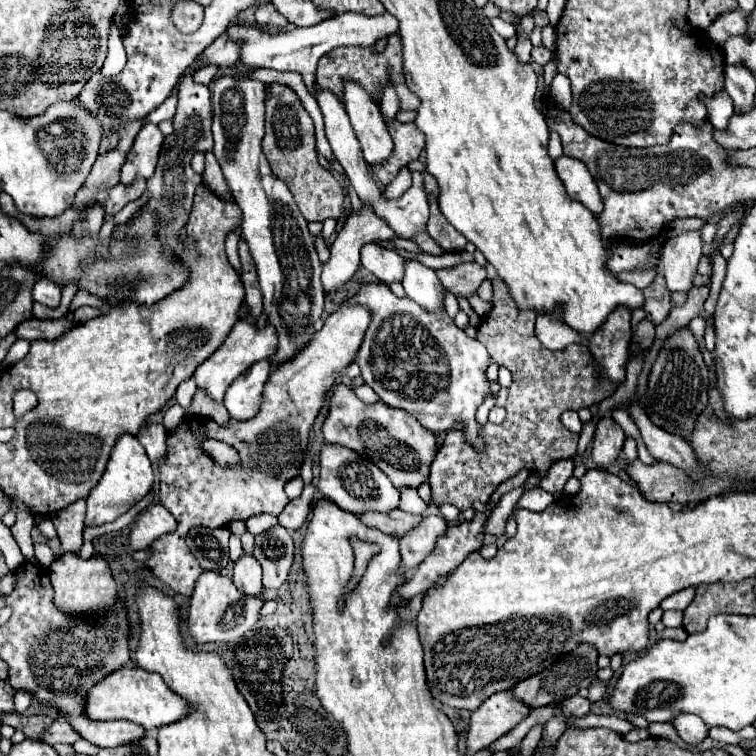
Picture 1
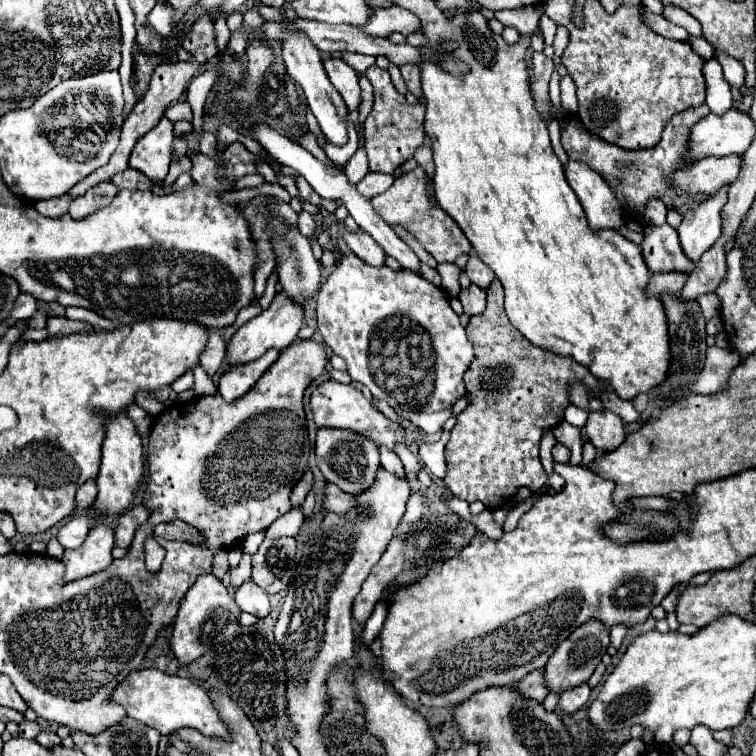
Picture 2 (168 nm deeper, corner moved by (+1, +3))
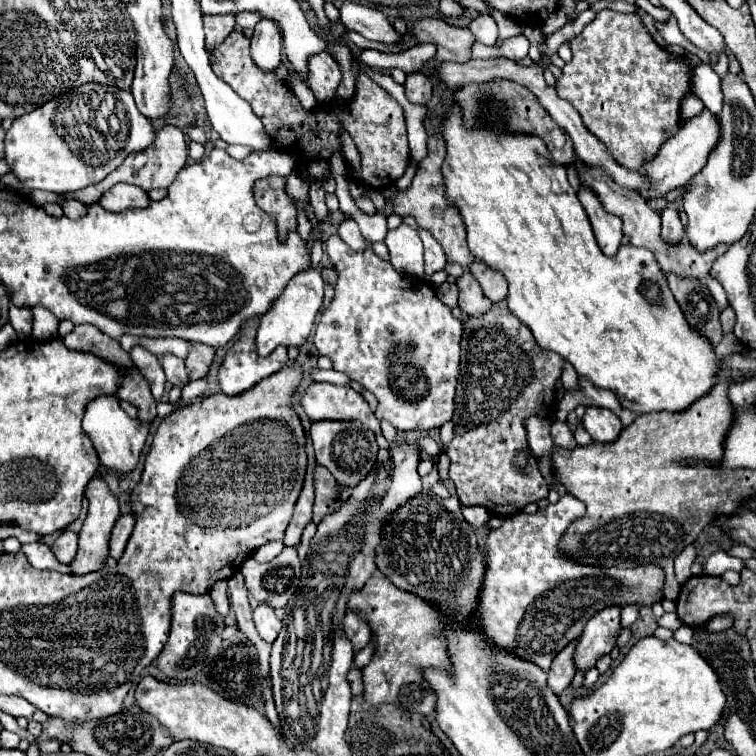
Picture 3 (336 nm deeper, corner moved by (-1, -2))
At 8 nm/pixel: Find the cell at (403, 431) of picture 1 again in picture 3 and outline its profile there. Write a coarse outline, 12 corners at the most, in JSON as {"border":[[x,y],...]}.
{"border":[[313,382],[303,398],[311,422],[379,420],[351,386]]}

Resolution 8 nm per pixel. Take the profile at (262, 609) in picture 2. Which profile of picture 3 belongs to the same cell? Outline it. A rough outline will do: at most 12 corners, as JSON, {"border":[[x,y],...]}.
{"border":[[267,604],[253,608],[253,622],[265,642],[275,642],[281,620]]}

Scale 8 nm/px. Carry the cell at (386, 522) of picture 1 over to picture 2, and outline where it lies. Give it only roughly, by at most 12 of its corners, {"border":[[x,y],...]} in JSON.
{"border":[[327,483],[323,509],[345,515],[355,507],[353,495]]}

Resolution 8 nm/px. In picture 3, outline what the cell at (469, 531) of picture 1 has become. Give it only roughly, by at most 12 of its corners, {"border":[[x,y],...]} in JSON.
{"border":[[369,642],[355,654],[355,666],[365,668],[375,652],[375,642]]}

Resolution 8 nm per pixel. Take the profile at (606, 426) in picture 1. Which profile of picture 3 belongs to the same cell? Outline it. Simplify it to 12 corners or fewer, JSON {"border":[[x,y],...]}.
{"border":[[587,408],[583,426],[601,444],[615,442],[623,430],[611,410]]}

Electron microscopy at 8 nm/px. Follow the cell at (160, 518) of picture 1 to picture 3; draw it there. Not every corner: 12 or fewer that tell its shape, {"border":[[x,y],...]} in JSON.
{"border":[[135,516],[117,518],[109,542],[113,558],[119,560],[127,546]]}

